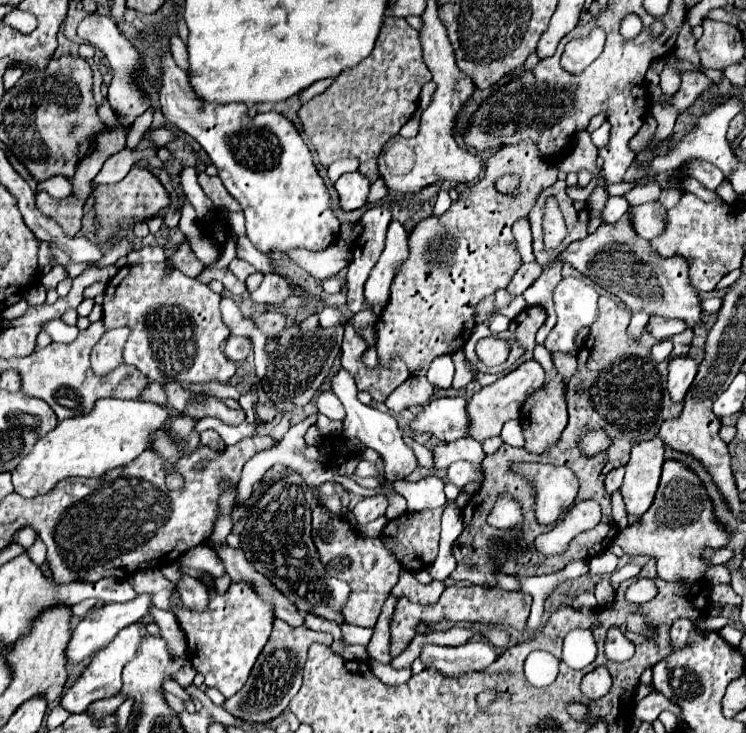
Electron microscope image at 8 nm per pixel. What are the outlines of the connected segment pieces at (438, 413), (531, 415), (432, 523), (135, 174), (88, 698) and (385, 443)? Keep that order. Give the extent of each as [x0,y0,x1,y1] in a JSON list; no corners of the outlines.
[[412,397,470,443],[522,375,568,453],[380,507,446,571],[92,165,170,245],[60,621,146,713],[332,369,418,481]]

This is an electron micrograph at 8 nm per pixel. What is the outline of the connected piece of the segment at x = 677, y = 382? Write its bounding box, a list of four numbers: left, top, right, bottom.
[668,357,698,403]

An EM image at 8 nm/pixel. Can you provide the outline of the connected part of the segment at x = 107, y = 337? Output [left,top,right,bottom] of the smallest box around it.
[90,327,130,375]

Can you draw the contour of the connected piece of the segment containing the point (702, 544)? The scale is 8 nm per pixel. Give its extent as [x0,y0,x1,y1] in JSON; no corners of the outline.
[614,461,730,585]

